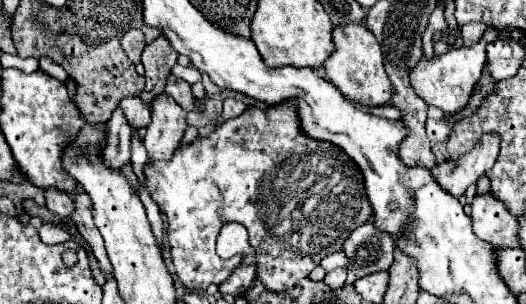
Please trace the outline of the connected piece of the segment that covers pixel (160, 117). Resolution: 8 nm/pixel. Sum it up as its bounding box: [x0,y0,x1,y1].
[143,93,187,159]

